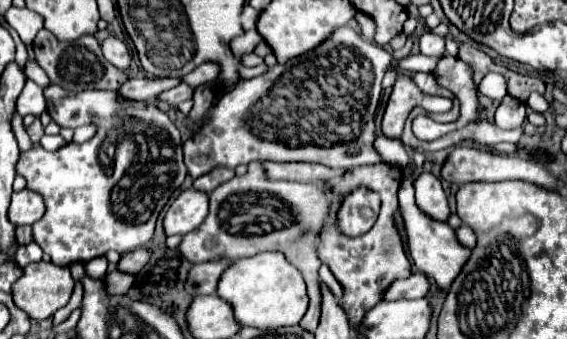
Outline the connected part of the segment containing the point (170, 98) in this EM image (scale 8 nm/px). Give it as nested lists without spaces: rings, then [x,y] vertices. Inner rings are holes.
[[[180,83],[180,85],[176,85],[176,87],[172,87],[172,89],[164,91],[164,93],[160,93],[160,95],[158,95],[158,99],[166,101],[166,103],[170,103],[170,105],[178,105],[180,101],[190,99],[190,97],[192,97],[192,91],[194,91],[194,89],[192,89],[190,85]]]

